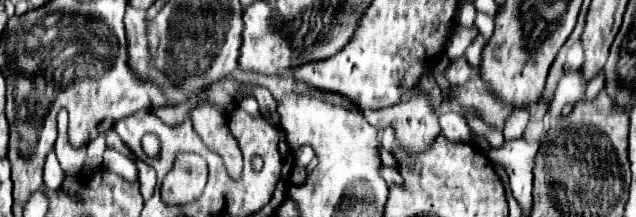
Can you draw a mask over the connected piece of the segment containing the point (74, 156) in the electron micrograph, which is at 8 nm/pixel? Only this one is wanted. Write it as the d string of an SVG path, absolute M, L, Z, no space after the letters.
M61 111L59 117L57 117L57 127L59 127L59 137L55 141L55 155L57 155L57 161L63 169L63 173L67 177L71 175L77 175L83 167L83 161L85 161L85 147L81 149L73 149L69 145L69 139L67 139L67 111Z

